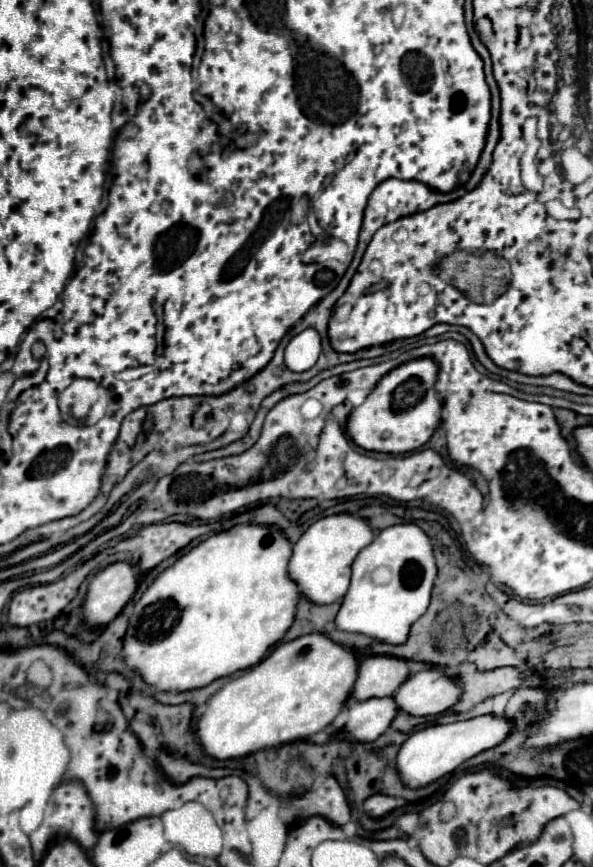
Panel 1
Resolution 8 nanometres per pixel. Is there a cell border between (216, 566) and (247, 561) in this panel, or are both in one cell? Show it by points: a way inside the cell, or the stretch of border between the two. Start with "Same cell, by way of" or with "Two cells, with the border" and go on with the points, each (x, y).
Same cell, by way of (231, 561)

